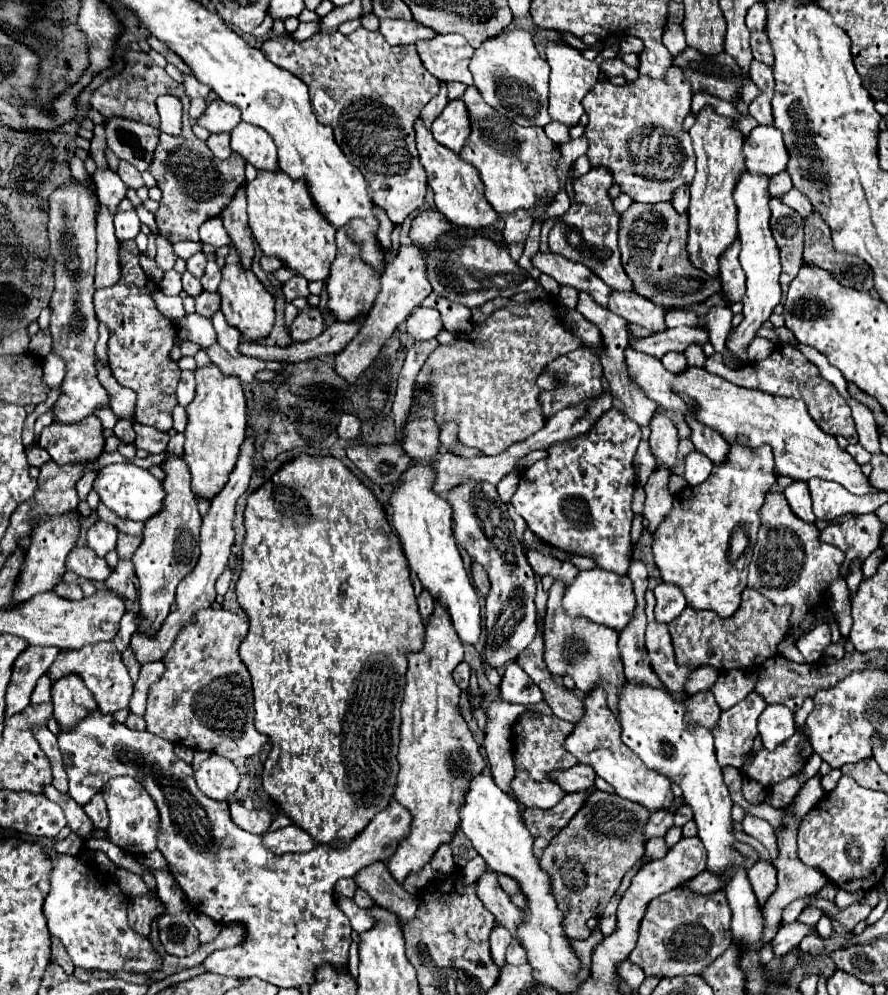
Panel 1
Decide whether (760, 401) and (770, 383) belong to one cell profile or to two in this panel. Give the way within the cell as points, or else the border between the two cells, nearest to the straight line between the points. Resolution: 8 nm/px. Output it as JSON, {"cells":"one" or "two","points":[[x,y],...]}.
{"cells":"two","points":[[727,380],[736,384],[736,386],[741,386],[748,390],[761,390],[766,392],[766,394],[773,394],[774,396],[797,398],[805,403]]}

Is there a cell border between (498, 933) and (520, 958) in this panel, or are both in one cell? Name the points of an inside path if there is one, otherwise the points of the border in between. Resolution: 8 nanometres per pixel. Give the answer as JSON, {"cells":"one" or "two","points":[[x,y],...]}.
{"cells":"two","points":[[506,963],[505,953],[507,952],[508,946],[512,943],[512,940],[514,938]]}

